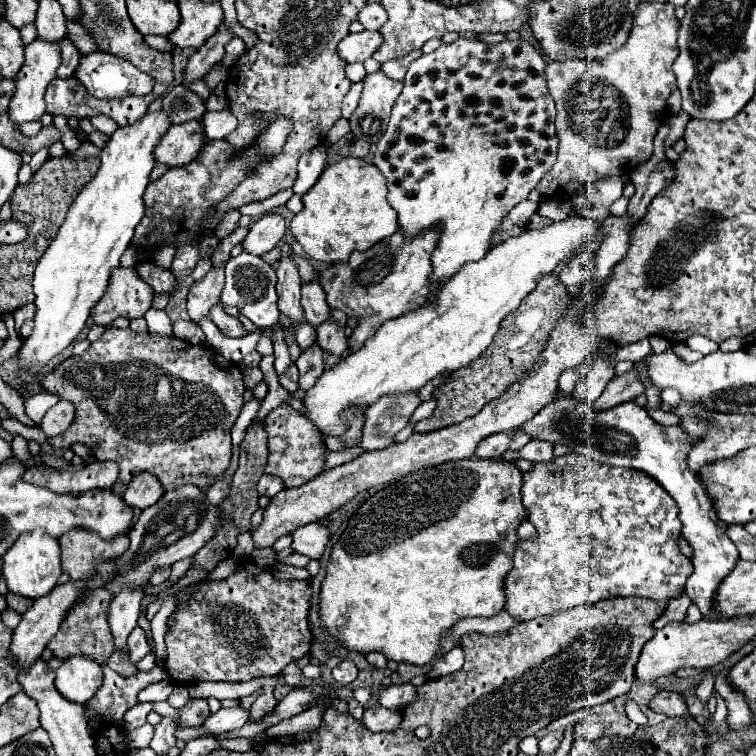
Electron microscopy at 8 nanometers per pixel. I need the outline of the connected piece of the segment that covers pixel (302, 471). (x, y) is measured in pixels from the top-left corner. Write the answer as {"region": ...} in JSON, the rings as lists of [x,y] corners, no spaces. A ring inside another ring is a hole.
{"region":[[[283,404],[267,414],[265,420],[269,434],[269,462],[265,466],[265,474],[275,474],[285,480],[287,488],[301,486],[313,480],[325,468],[325,444],[323,436],[313,428],[311,420],[293,410],[289,404]]]}

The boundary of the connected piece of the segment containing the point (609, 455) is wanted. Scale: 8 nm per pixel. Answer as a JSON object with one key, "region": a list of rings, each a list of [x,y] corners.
{"region":[[[559,392],[555,394],[553,402],[543,406],[543,410],[539,410],[539,414],[525,422],[521,430],[533,440],[537,438],[551,444],[565,444],[571,452],[591,456],[609,466],[637,468],[647,472],[649,476],[655,476],[655,480],[675,498],[679,506],[679,518],[683,522],[683,536],[693,548],[695,570],[685,584],[685,594],[701,610],[703,618],[721,618],[711,608],[713,596],[717,594],[721,580],[731,572],[731,568],[739,560],[739,552],[735,544],[727,538],[727,524],[717,518],[717,512],[711,506],[713,502],[703,492],[699,478],[687,468],[685,458],[695,438],[687,436],[679,426],[657,424],[645,412],[645,408],[637,406],[635,402],[623,402],[615,408],[599,410],[595,408],[595,402],[577,402],[573,396],[561,396]]]}

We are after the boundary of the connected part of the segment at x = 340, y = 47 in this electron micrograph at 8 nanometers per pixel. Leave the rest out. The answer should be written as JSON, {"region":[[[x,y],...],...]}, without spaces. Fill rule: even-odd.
{"region":[[[363,30],[359,34],[349,34],[337,44],[337,54],[345,62],[363,62],[373,56],[373,52],[383,44],[383,38],[379,32]]]}

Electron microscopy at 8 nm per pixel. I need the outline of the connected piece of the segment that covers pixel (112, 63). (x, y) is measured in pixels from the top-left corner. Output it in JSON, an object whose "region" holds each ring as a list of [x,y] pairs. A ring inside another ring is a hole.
{"region":[[[109,52],[85,54],[79,60],[75,78],[95,98],[121,98],[121,96],[145,96],[153,90],[155,80],[131,62],[117,58]]]}

